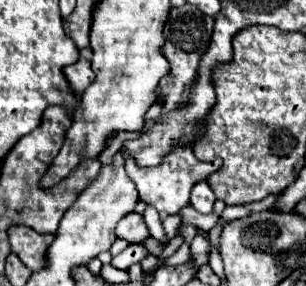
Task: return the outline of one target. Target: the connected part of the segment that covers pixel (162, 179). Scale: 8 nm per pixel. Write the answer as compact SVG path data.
M178 145L176 149L170 151L170 155L164 157L164 161L156 167L144 167L140 169L134 159L126 159L126 173L130 175L130 179L136 183L140 199L148 205L152 205L160 215L176 215L182 207L186 207L190 203L190 189L194 187L194 183L198 181L206 181L214 171L218 171L222 167L222 159L214 159L210 163L202 163L192 155L192 147L184 147Z

